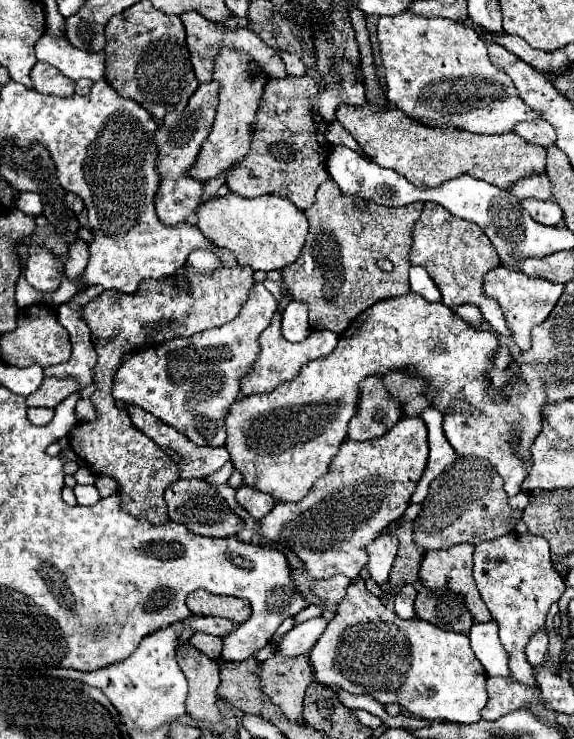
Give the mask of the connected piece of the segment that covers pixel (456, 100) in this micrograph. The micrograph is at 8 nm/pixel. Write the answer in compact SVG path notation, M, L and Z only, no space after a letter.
M408 11L400 13L400 15L394 15L394 17L380 17L380 23L378 23L378 43L380 43L380 51L382 51L382 63L384 63L384 69L386 69L386 75L384 75L384 81L386 81L386 99L400 111L404 111L408 117L428 125L428 127L450 127L450 129L464 129L464 131L470 131L470 133L486 133L486 135L494 135L494 133L510 133L518 123L524 123L524 121L538 121L542 119L540 111L528 107L520 95L518 95L518 89L512 85L512 79L498 71L492 63L490 63L490 57L488 57L488 51L486 51L486 41L470 27L464 27L462 23L458 21L452 21L452 19L440 19L440 17L434 17L434 19L428 19L428 17L420 17L420 15L412 15Z

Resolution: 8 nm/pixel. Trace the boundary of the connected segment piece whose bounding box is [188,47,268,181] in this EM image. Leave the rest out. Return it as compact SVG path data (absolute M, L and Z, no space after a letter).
M224 47L216 59L214 81L220 81L220 103L214 119L214 127L208 139L202 145L202 151L196 157L196 163L188 169L188 177L196 181L208 181L218 173L228 171L236 161L240 161L250 149L250 133L254 123L254 113L260 103L260 95L264 91L264 83L268 81L266 73L248 57L246 53L232 51Z

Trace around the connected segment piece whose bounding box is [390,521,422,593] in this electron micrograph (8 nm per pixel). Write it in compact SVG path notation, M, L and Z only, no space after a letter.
M410 521L400 525L398 529L392 529L390 533L396 535L400 541L398 555L396 555L396 561L394 561L392 571L390 571L390 585L392 585L392 591L396 593L402 585L418 581L418 567L422 561L422 553L420 553L420 549L414 547Z

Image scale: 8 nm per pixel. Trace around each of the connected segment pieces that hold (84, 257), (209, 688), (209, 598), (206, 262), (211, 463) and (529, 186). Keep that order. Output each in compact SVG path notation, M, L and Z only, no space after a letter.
M80 237L76 241L70 243L68 247L68 261L66 261L66 275L70 279L78 279L82 275L82 271L86 269L86 263L88 263L88 257L90 257L90 251L88 251L88 245L86 241L82 241Z
M182 641L176 647L176 659L190 685L186 699L188 715L194 719L218 723L222 719L216 707L216 689L220 685L220 657L212 659L196 649L190 641Z
M204 589L192 591L186 599L188 609L194 615L214 615L226 617L234 623L244 623L250 617L250 605L244 599L228 597L228 595L212 595Z
M194 251L190 257L188 257L188 263L194 267L194 269L200 269L202 273L206 271L214 271L220 267L220 263L216 261L216 255L214 253L208 253L208 251Z
M128 405L126 411L128 411L132 423L134 423L144 435L148 435L170 459L176 461L182 479L192 479L192 477L202 477L202 479L204 479L204 477L210 477L214 471L218 471L218 469L230 459L228 449L226 449L224 445L222 445L222 447L198 447L198 445L192 445L192 441L188 441L188 439L186 439L182 433L178 433L174 427L170 427L170 425L162 423L160 419L156 419L152 413L146 413L144 409L134 407L134 405Z
M532 175L528 179L518 181L510 193L514 193L518 199L550 199L552 197L552 189L550 189L550 181L546 175Z

